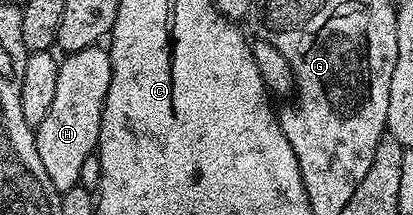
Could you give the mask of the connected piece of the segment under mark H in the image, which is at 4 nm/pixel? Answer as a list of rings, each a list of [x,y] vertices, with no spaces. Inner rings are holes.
[[[105,47],[85,48],[69,53],[65,59],[58,66],[56,95],[52,98],[52,106],[34,134],[40,162],[44,162],[44,171],[60,194],[79,187],[78,179],[84,160],[95,155],[102,111],[112,78],[110,53]]]

